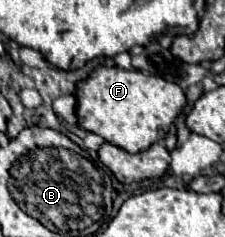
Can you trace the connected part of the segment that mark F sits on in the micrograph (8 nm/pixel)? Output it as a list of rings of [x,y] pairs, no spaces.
[[[100,65],[92,75],[76,85],[76,117],[78,125],[104,137],[128,153],[148,149],[152,143],[162,141],[168,127],[182,111],[186,95],[182,89],[158,75],[146,75],[136,69],[120,69]]]

